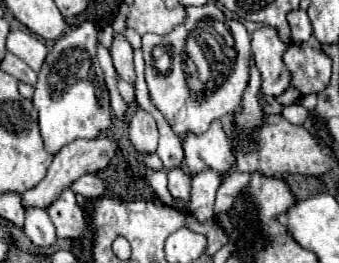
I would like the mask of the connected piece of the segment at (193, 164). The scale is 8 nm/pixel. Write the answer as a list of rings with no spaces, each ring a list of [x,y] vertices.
[[[213,121],[207,133],[199,137],[183,137],[183,149],[185,163],[193,175],[203,169],[213,169],[223,177],[235,167],[235,155],[221,121]]]

